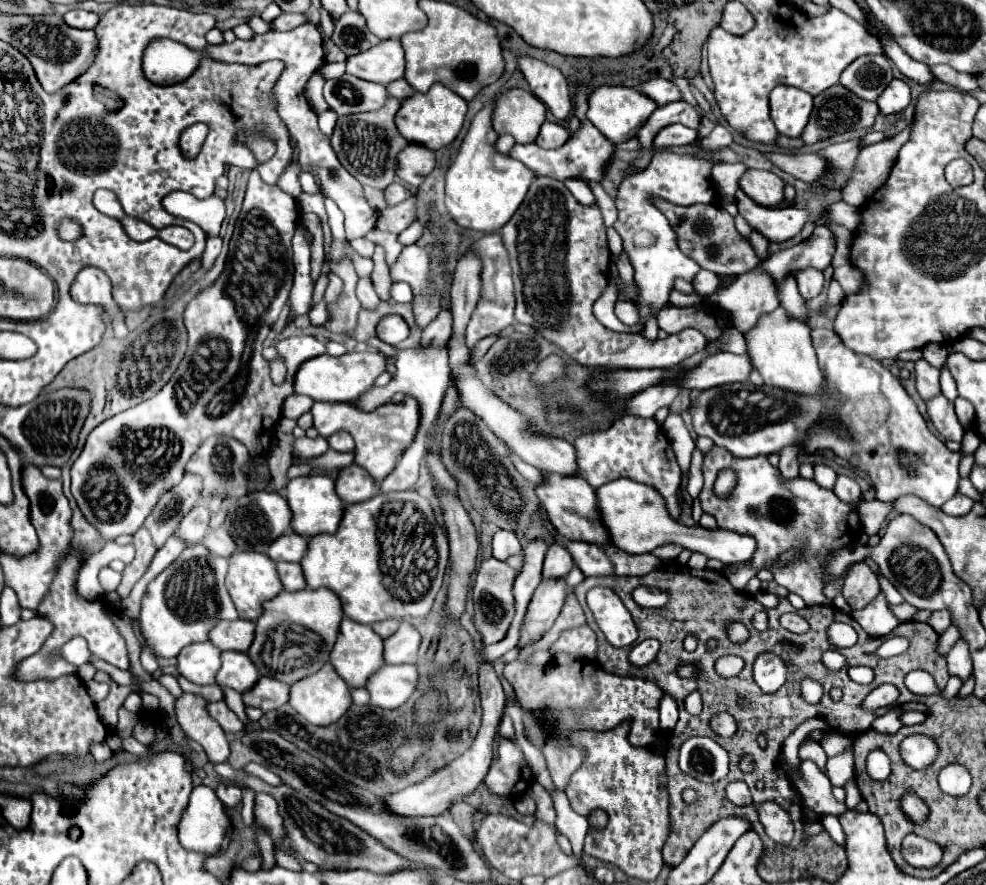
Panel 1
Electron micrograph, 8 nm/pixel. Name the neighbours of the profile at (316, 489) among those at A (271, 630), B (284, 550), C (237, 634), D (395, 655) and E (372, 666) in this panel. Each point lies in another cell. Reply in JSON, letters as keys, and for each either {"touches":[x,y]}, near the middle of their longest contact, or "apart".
{"A":"apart","B":{"touches":[299,535]},"C":"apart","D":"apart","E":"apart"}

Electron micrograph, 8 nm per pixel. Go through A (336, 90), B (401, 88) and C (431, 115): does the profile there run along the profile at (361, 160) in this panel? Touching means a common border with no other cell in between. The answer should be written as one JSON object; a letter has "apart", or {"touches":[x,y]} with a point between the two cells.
{"A":{"touches":[365,111]},"B":{"touches":[395,97]},"C":{"touches":[396,126]}}

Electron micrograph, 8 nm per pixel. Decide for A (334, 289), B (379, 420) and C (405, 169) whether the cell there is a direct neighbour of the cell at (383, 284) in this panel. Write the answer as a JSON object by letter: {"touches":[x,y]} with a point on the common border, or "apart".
{"A":"apart","B":"apart","C":"apart"}

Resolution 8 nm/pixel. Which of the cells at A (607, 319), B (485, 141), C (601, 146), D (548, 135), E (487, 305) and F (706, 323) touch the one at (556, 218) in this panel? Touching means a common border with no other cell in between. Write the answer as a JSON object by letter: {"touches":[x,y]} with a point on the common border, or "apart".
{"A":{"touches":[605,325]},"B":{"touches":[519,206]},"C":{"touches":[550,177]},"D":"apart","E":{"touches":[509,262]},"F":{"touches":[693,328]}}

